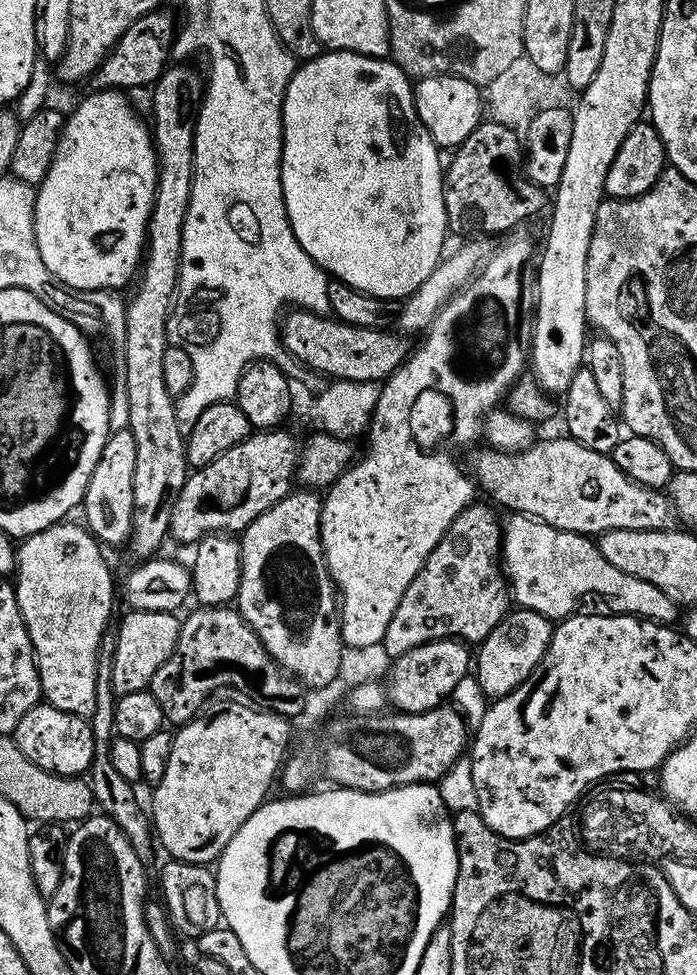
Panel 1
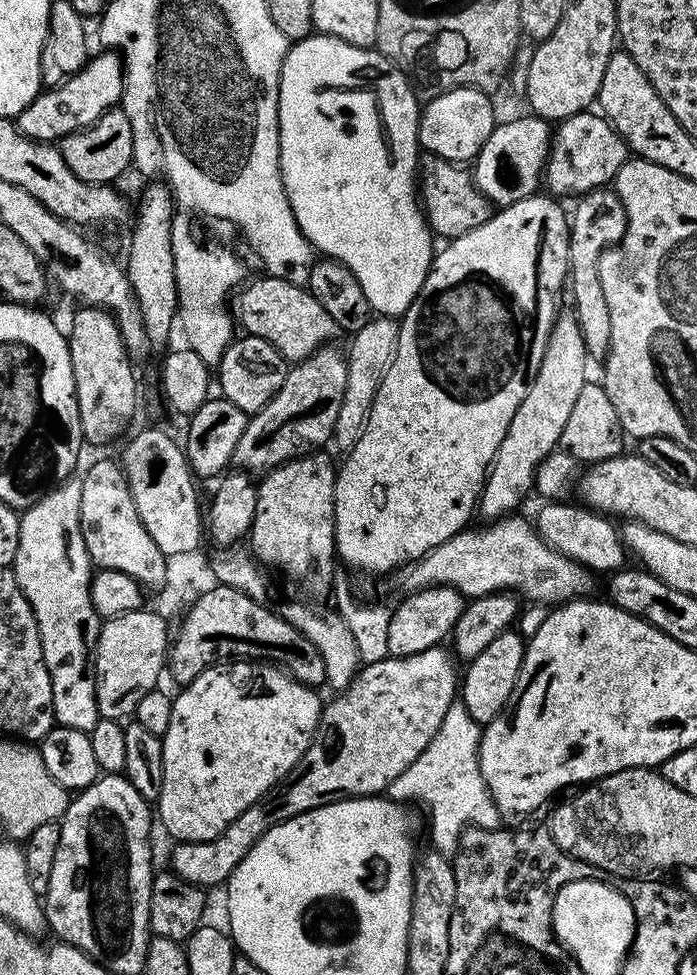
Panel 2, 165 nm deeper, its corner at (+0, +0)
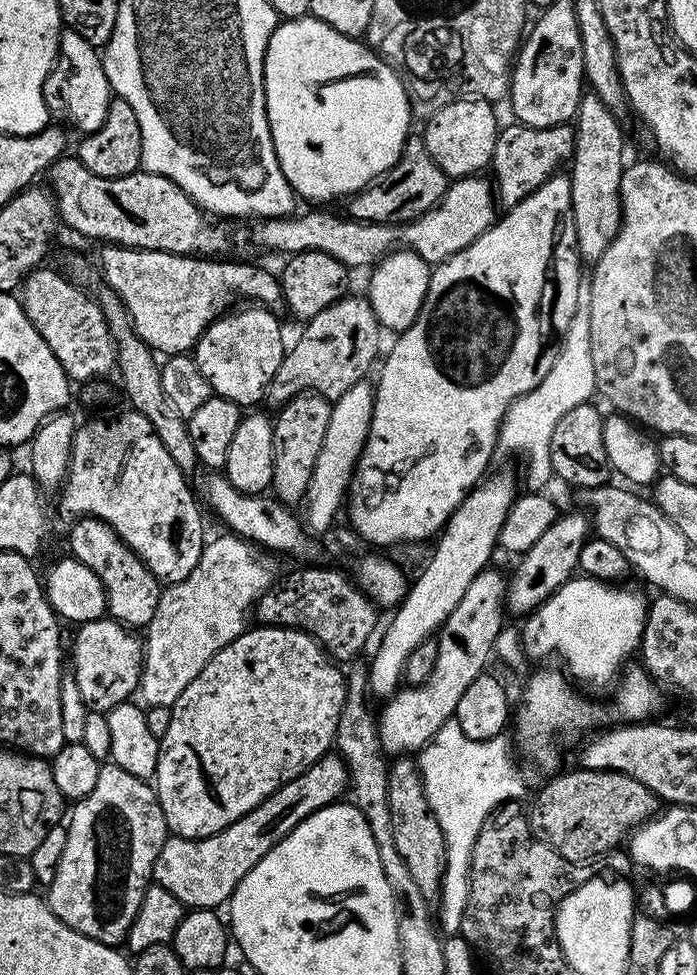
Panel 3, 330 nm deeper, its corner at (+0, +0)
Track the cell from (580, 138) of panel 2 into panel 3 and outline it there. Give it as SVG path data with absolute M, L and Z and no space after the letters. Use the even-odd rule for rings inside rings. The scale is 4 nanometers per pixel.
M519 122L511 123L497 131L490 165L490 172L496 175L494 196L504 210L518 206L518 202L557 175L561 171L560 164L567 165L571 161L576 145L576 133L571 123L555 124L549 128L531 128Z

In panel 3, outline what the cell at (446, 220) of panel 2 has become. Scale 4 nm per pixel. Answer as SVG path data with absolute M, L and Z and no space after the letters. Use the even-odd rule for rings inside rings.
M412 134L404 143L402 154L394 166L387 168L355 196L347 197L347 215L365 224L408 224L431 210L443 198L449 183L450 177L438 167L424 148L423 135Z

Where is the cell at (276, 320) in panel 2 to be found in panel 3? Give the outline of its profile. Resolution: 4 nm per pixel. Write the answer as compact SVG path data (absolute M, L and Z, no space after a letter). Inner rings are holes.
M111 243L101 248L98 272L103 283L114 290L114 294L118 294L118 298L126 306L132 319L132 329L136 331L138 338L142 338L142 342L146 342L149 348L165 357L191 353L209 324L229 307L228 296L249 296L252 299L249 301L273 310L279 309L284 303L277 273L267 272L256 264L224 260L228 258L201 258L195 254L179 256L173 252L125 248Z

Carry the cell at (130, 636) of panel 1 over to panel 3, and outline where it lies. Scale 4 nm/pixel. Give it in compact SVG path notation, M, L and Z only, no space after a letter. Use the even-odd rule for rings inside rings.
M111 618L91 620L79 625L75 632L76 641L70 644L70 674L78 682L82 702L88 711L107 714L114 706L129 703L137 695L140 675L144 673L141 637Z

